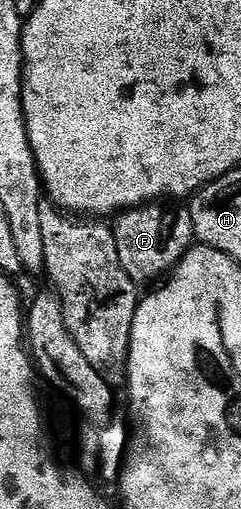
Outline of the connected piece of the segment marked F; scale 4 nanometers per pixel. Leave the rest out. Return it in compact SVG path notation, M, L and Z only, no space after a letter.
M159 207L129 209L120 212L113 221L121 267L125 267L125 275L129 275L136 283L170 274L197 241L190 208L183 207L172 217L163 217L162 211L155 208Z

